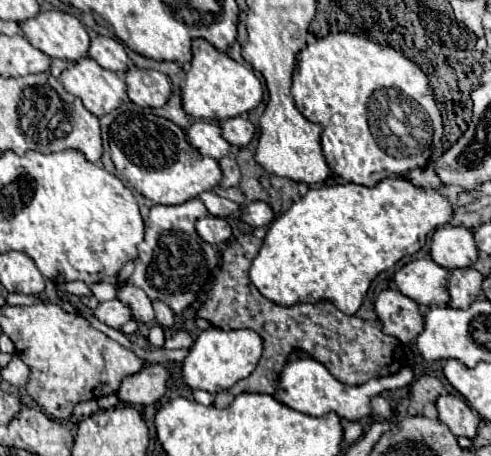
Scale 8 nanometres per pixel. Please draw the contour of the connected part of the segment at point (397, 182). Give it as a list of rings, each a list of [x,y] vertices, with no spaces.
[[[403,176],[385,178],[373,188],[359,184],[311,188],[301,200],[293,202],[287,212],[269,224],[263,246],[251,264],[251,282],[265,298],[279,306],[329,300],[341,312],[355,314],[363,304],[371,280],[379,272],[395,266],[403,256],[417,254],[425,246],[427,234],[449,224],[453,212],[455,204],[439,188],[421,188]]]

